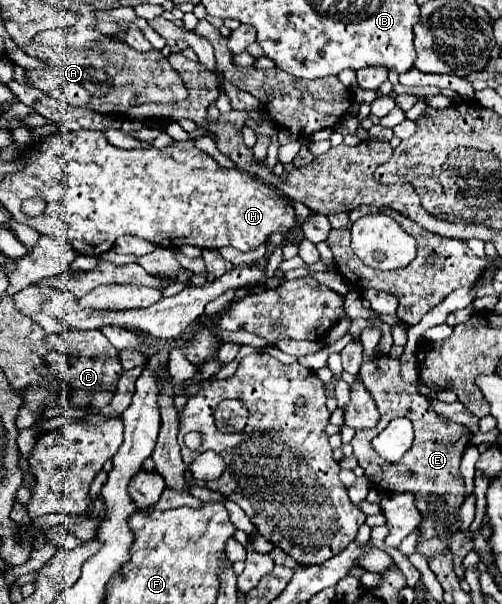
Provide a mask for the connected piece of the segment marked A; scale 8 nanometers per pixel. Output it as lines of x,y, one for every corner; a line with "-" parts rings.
104,36
96,42
92,50
72,50
72,48
46,48
32,44
26,48
32,56
42,56
48,66
42,70
26,72
28,82
42,90
46,96
58,100
64,106
82,106
82,108
106,108
104,114
116,114
114,108
132,108
144,102
178,102
188,96
188,90
160,54
160,50
138,52
126,42

